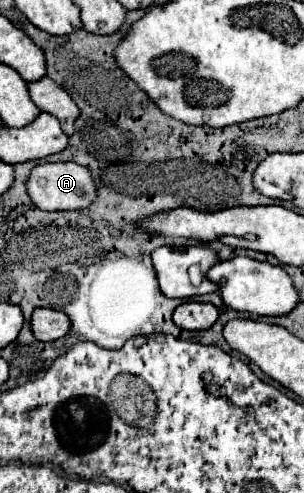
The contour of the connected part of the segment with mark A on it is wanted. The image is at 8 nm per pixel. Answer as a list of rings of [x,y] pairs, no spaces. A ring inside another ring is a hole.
[[[42,163],[36,165],[26,181],[26,193],[32,203],[42,211],[66,211],[66,209],[84,209],[94,201],[96,187],[90,177],[90,171],[78,163]]]

